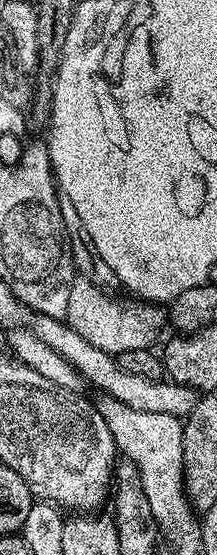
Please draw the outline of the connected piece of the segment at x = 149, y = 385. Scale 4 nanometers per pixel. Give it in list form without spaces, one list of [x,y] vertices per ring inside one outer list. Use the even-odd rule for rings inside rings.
[[[36,314],[32,319],[34,321],[31,324],[31,330],[34,336],[55,350],[71,366],[75,366],[90,386],[95,385],[99,389],[98,392],[113,397],[116,401],[123,402],[125,406],[137,411],[171,414],[173,417],[182,419],[197,406],[199,395],[196,390],[187,388],[186,385],[175,384],[168,379],[150,381],[143,379],[142,376],[123,372],[118,368],[112,354],[95,347],[80,332],[65,324],[60,318]]]

